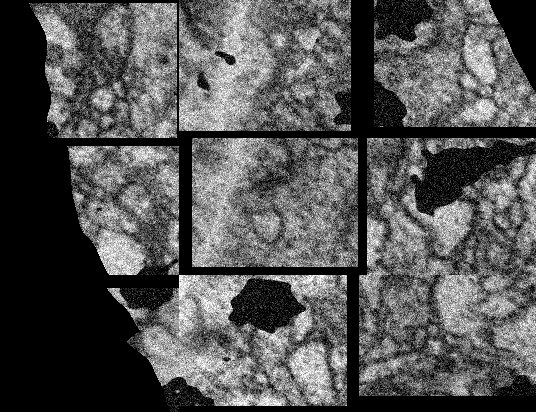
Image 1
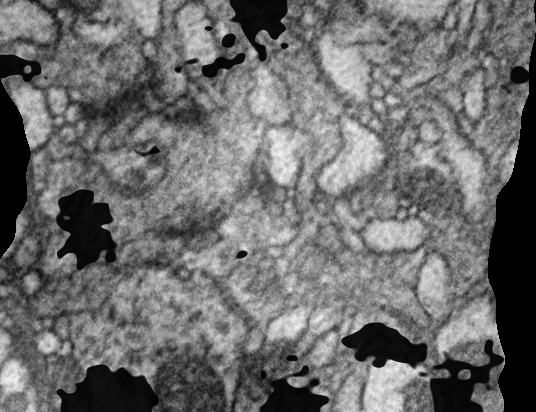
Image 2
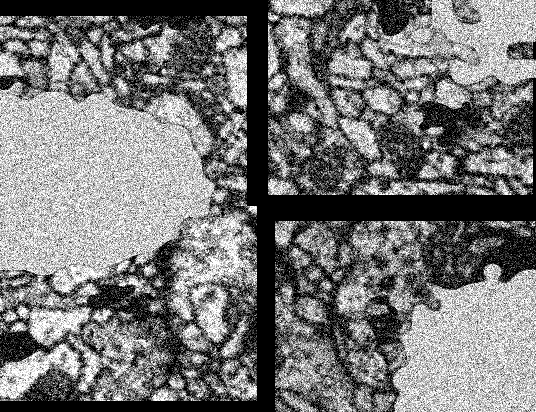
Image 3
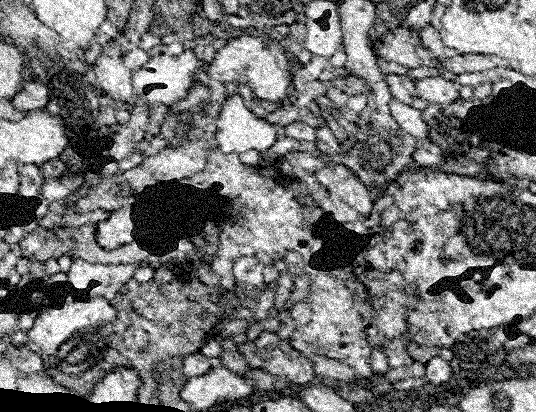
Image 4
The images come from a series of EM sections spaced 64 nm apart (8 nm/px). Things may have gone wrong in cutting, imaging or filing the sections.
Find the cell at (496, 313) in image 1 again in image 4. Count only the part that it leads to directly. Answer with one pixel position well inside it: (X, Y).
(115, 79)

